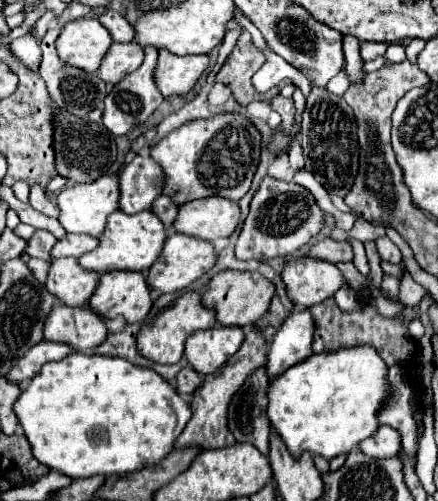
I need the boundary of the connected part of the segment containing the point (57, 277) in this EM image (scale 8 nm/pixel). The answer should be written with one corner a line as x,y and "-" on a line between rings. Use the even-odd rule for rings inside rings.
68,256
52,262
46,288
52,290
52,294
56,294
56,298
68,306
84,306
94,294
98,282
98,272
82,268
76,258

